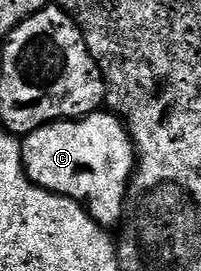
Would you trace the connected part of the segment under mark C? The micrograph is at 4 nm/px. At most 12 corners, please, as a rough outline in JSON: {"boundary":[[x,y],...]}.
{"boundary":[[111,113],[23,136],[31,183],[80,204],[105,229],[123,220],[138,166]]}

